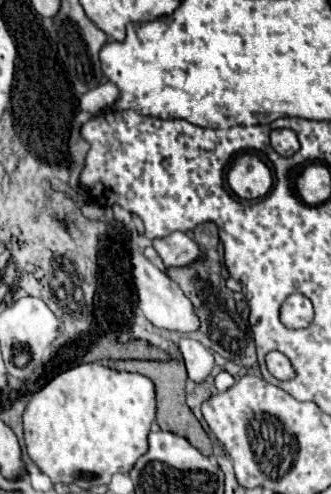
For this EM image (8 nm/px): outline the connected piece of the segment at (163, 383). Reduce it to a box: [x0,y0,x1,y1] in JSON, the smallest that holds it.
[109,360,213,456]

